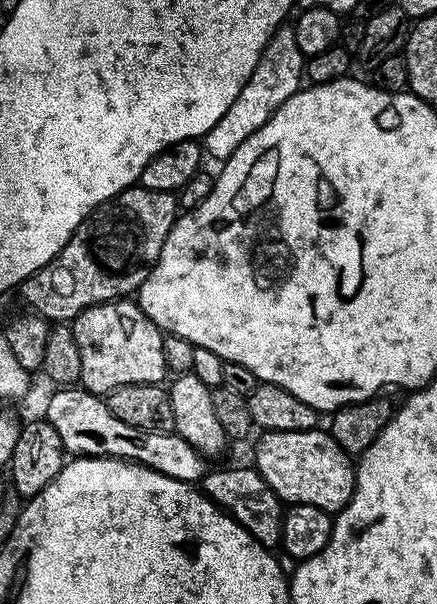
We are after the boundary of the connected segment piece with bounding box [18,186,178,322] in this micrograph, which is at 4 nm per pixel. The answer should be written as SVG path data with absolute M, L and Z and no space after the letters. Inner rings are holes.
M133 186L122 190L114 198L110 198L105 204L99 204L88 217L81 222L80 229L73 234L72 237L66 242L66 246L58 255L56 255L50 263L44 268L40 268L30 279L25 280L20 285L18 292L19 295L24 295L24 300L29 304L29 309L35 310L39 315L43 316L49 322L71 322L76 319L76 315L84 311L85 308L94 306L95 304L105 304L111 300L123 300L131 297L142 286L142 282L146 282L146 278L150 274L150 270L158 262L158 258L162 254L162 246L166 242L166 238L170 234L172 225L176 222L178 215L178 200L173 193L163 192L162 190L150 190L149 188L141 188Z

